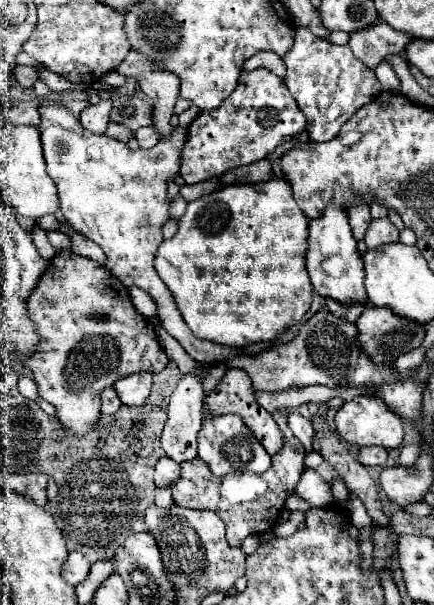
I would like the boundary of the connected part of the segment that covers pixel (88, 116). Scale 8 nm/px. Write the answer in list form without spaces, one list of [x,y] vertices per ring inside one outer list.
[[[100,100],[94,106],[88,106],[82,110],[80,114],[80,122],[86,130],[94,132],[94,134],[104,134],[106,132],[106,124],[108,124],[108,114],[112,108],[112,100]]]

